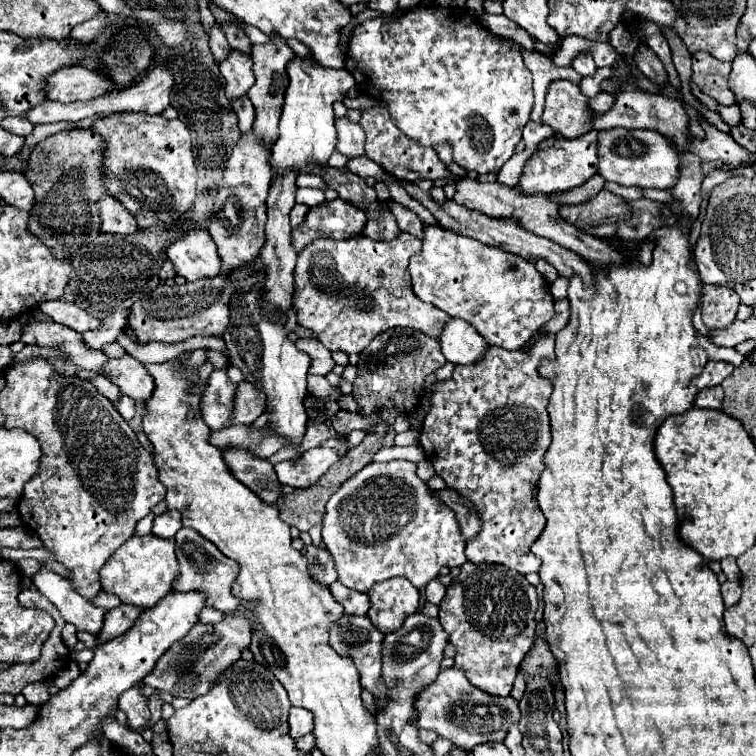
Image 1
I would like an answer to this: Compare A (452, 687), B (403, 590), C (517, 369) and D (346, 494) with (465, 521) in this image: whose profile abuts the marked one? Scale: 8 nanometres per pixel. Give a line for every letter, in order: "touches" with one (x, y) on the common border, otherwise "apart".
A: apart
B: apart
C: touches (472, 506)
D: touches (453, 511)

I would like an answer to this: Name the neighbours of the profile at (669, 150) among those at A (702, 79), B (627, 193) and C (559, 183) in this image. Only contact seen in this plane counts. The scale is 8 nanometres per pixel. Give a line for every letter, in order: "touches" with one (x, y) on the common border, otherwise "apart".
A: apart
B: touches (624, 185)
C: touches (597, 151)

